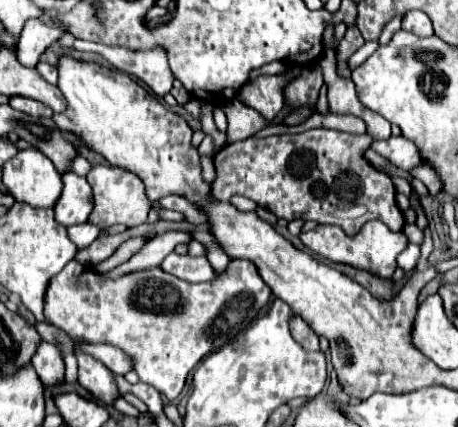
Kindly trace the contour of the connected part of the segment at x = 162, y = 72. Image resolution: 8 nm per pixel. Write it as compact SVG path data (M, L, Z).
M102 45L102 55L116 69L142 79L158 97L164 97L172 89L174 77L172 77L172 71L168 69L166 53L160 47L132 53L130 49L124 49L124 47Z

